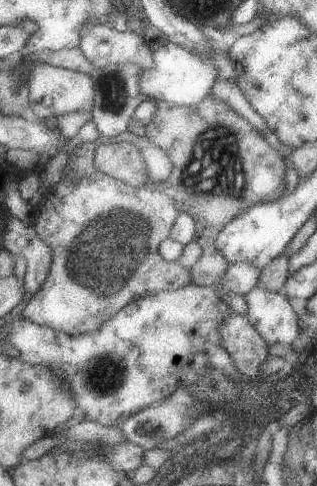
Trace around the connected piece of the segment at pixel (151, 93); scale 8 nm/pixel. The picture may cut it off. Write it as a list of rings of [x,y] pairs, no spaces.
[[[168,41],[158,50],[153,49],[152,59],[154,66],[144,69],[140,74],[140,90],[146,99],[160,102],[170,102],[175,106],[190,107],[200,104],[210,96],[214,82],[218,80],[218,68],[212,64],[210,56],[202,56],[200,52],[190,52],[188,48],[182,48],[178,44]]]

